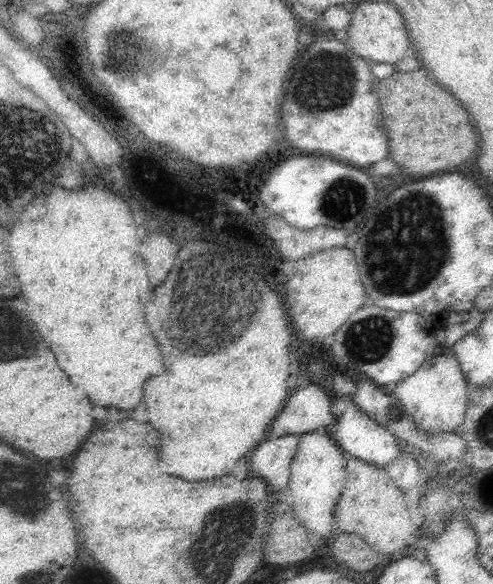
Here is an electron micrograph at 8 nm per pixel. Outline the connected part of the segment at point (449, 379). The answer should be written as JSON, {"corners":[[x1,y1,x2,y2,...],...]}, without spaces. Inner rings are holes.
{"corners":[[450,348,448,354,425,361,413,374,396,384,393,395,427,435,451,432,464,421,470,386,461,372,459,361]]}

